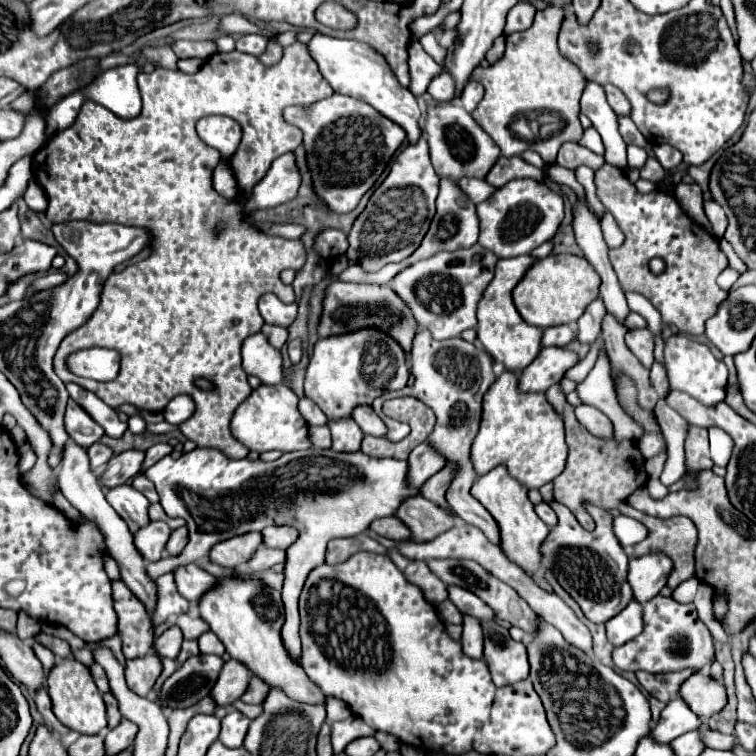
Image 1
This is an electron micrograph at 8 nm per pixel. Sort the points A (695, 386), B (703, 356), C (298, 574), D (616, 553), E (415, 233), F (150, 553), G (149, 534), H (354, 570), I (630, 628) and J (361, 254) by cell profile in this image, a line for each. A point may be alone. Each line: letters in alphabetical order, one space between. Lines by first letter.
A B
C
D
E J
F G
H
I

